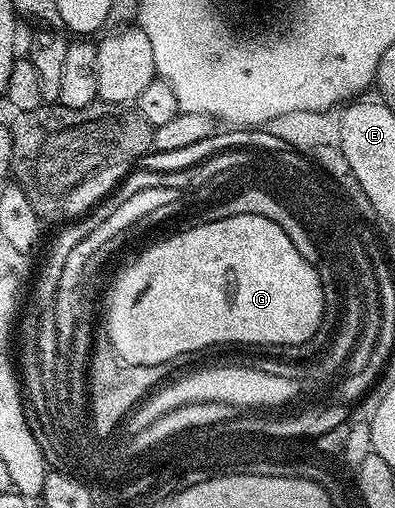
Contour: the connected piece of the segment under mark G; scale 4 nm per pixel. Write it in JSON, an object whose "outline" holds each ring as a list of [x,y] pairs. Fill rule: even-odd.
{"outline":[[[241,214],[221,218],[217,222],[202,224],[196,228],[183,228],[177,231],[176,236],[168,240],[159,240],[152,248],[147,248],[138,253],[138,263],[131,268],[126,275],[116,275],[115,285],[109,292],[111,299],[111,324],[105,333],[113,342],[113,350],[126,364],[140,364],[141,366],[153,366],[154,364],[171,364],[178,356],[187,356],[190,352],[199,352],[202,348],[211,348],[214,344],[306,344],[314,341],[319,327],[323,324],[323,308],[325,308],[322,294],[321,278],[317,270],[305,260],[304,252],[297,250],[293,242],[289,242],[289,234],[277,226],[277,222],[269,222],[267,216],[257,214]]]}

